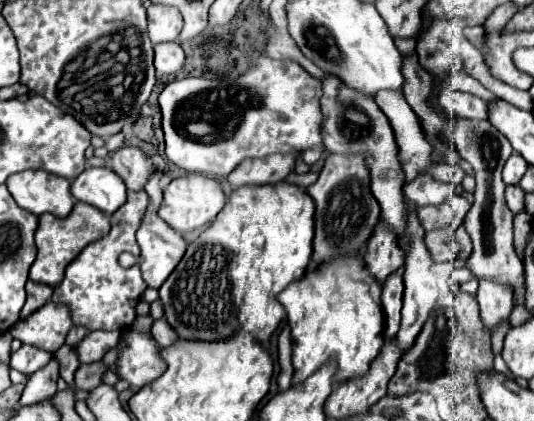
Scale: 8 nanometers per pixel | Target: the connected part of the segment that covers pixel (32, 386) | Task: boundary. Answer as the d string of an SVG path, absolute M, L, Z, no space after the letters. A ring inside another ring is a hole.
M52 359L42 371L34 373L28 379L20 405L38 405L52 399L56 393L56 379L58 379L58 363Z

